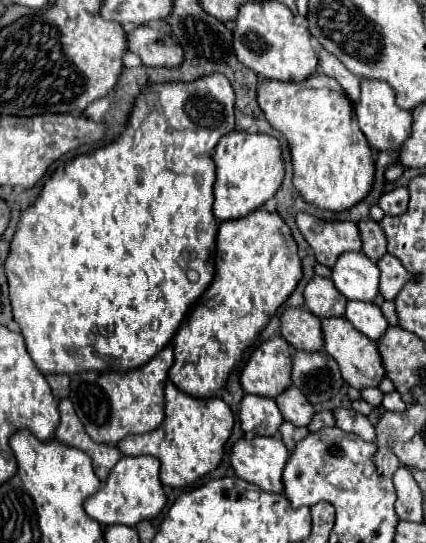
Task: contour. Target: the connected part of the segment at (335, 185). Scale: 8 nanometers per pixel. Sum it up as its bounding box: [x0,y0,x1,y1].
[256,73,374,213]

